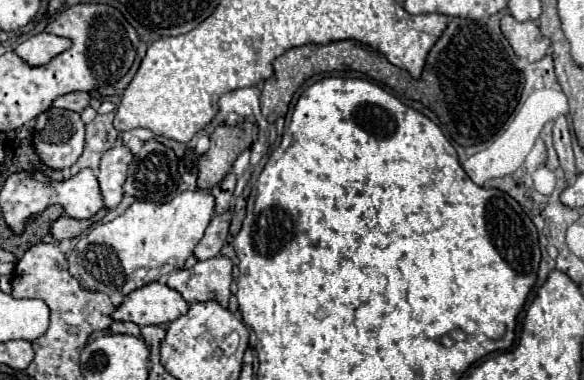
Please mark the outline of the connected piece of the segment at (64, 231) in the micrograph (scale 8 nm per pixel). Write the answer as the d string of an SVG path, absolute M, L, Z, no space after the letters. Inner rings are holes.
M101 209L95 217L85 219L85 221L73 219L73 217L69 217L69 215L61 215L57 221L53 221L49 235L51 235L55 241L61 241L61 239L73 239L73 237L81 235L87 227L91 227L93 223L97 223L103 215L105 215L105 209Z

